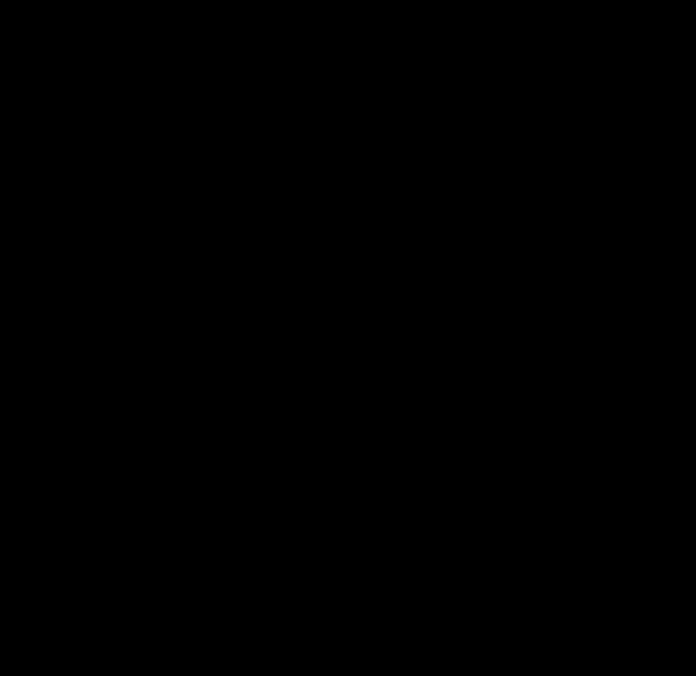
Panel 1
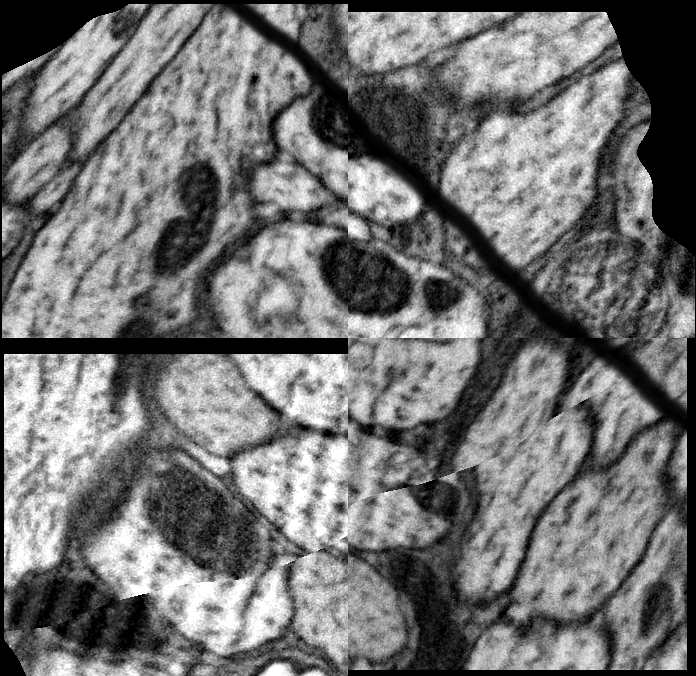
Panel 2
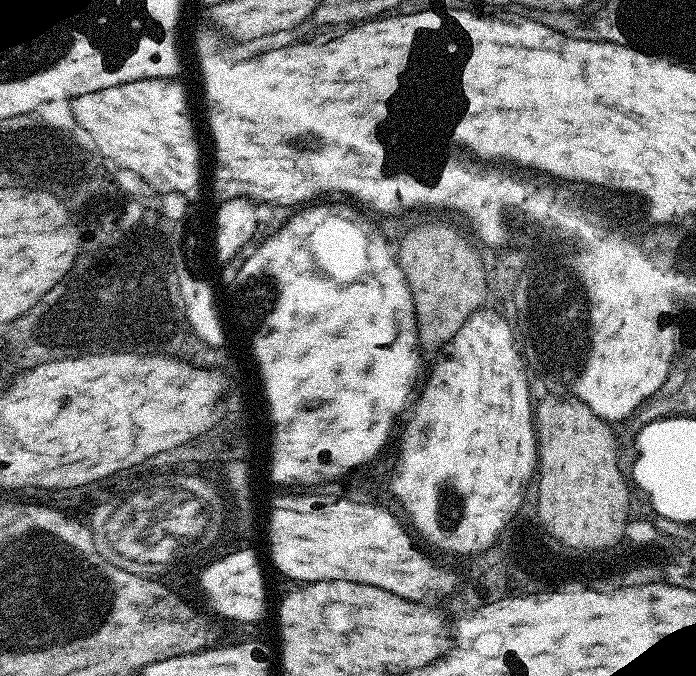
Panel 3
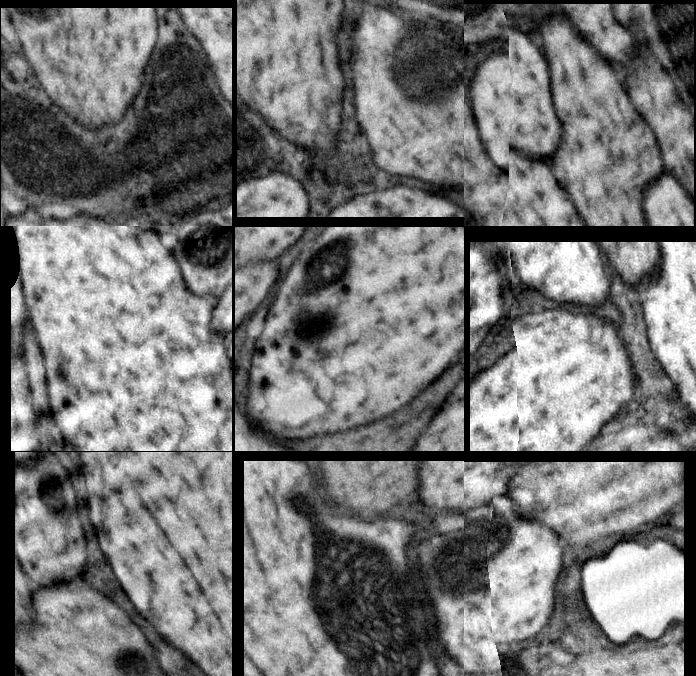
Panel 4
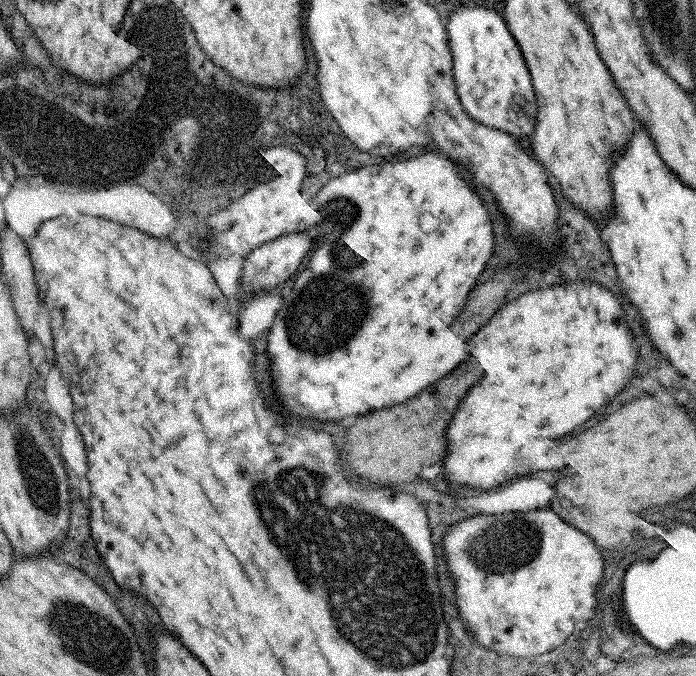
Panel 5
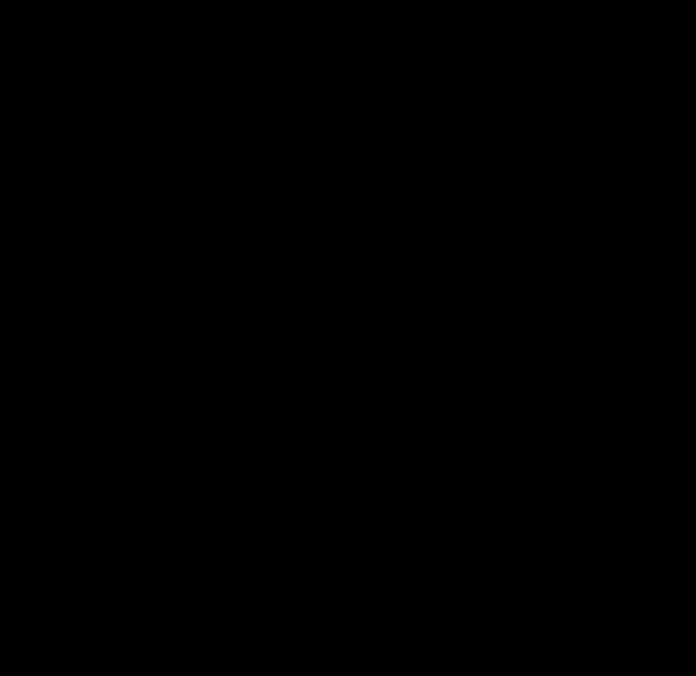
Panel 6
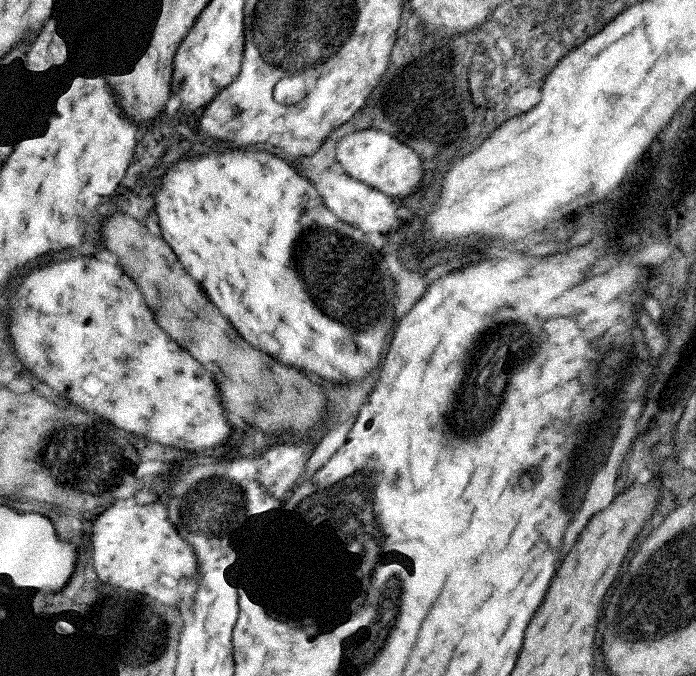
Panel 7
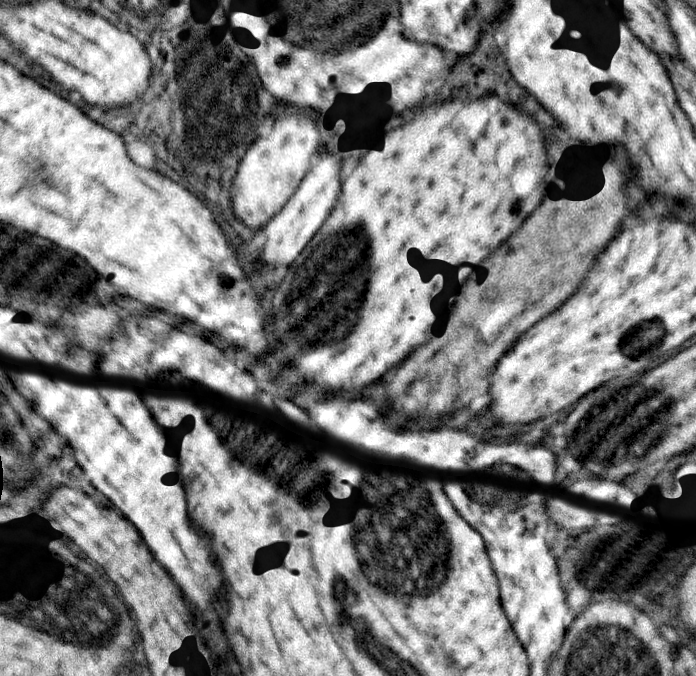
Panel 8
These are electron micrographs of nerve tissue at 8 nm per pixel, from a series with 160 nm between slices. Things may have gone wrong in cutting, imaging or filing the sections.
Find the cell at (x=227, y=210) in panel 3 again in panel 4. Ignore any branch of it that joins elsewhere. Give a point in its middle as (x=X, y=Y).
(x=246, y=290)

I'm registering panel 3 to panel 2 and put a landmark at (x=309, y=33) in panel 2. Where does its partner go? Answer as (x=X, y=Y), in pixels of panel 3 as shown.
(x=112, y=174)

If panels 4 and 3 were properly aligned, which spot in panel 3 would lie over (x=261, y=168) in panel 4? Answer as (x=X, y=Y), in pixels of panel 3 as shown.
(x=174, y=333)

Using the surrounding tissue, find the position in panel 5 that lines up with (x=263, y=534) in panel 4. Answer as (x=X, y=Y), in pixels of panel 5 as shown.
(x=264, y=523)

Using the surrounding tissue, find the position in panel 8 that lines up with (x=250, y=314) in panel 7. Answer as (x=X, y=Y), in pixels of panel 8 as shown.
(x=418, y=327)

